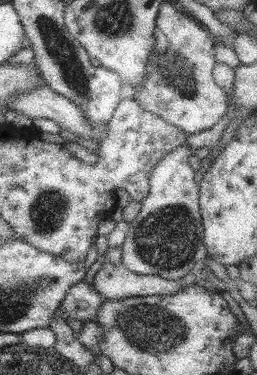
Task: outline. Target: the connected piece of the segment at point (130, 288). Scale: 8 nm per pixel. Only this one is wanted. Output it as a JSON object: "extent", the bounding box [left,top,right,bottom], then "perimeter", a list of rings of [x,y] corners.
{"extent":[94,221,187,301],"perimeter":[[[125,221],[118,222],[114,230],[107,235],[107,251],[105,261],[102,268],[94,277],[94,286],[97,292],[101,294],[103,301],[105,300],[121,300],[121,298],[144,297],[155,295],[173,295],[187,286],[187,283],[182,283],[182,278],[177,280],[167,280],[160,276],[151,276],[135,274],[129,268],[125,268],[122,260],[123,245],[128,231],[128,223]]]}

